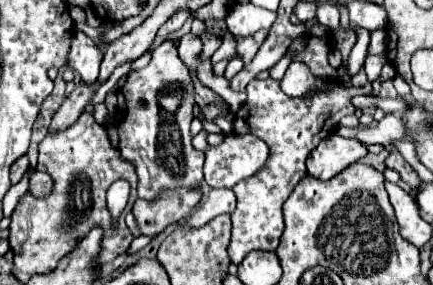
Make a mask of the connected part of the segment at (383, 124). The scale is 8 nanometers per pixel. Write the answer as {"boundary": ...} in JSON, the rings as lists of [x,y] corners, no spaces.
{"boundary":[[[386,113],[380,121],[372,121],[372,125],[368,127],[354,127],[354,129],[340,127],[336,133],[342,137],[354,137],[364,145],[372,145],[372,143],[388,145],[400,139],[410,139],[404,119],[396,113]]]}

